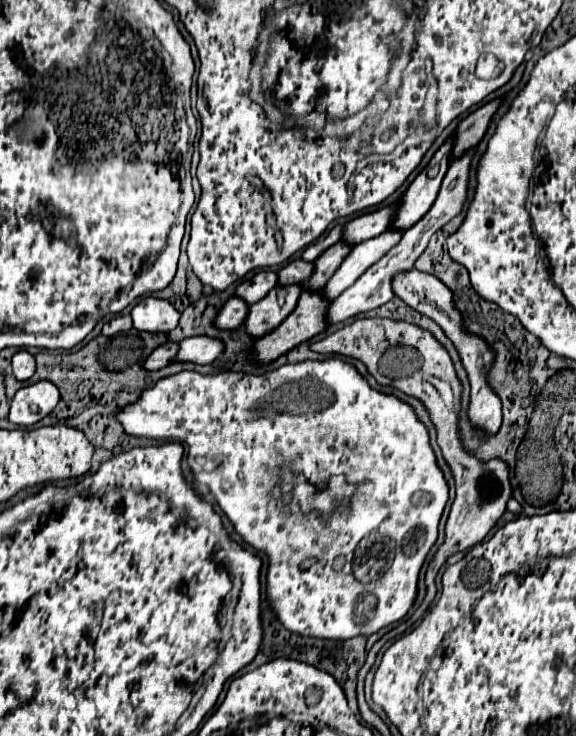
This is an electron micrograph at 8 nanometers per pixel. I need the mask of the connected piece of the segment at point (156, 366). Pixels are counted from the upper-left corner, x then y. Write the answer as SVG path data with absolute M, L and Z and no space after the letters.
M166 342L166 344L158 346L158 348L146 358L146 362L144 362L142 366L144 366L144 370L160 370L160 368L164 368L164 366L168 366L168 364L172 362L172 358L174 358L176 352L178 352L178 344Z

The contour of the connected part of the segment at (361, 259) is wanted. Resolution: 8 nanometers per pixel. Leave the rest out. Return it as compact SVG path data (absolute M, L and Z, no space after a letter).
M386 230L380 236L354 246L350 250L350 254L344 258L344 262L340 264L338 272L334 272L334 276L326 282L326 288L322 290L322 296L328 302L332 302L334 298L338 298L348 286L352 286L360 278L362 272L366 272L366 268L370 268L392 246L396 246L400 238L402 238L400 230Z

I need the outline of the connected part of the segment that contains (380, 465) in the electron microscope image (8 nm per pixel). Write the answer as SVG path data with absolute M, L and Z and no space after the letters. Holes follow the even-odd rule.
M340 358L322 362L308 360L306 368L298 368L298 364L284 364L282 368L260 376L244 372L218 372L208 376L198 372L180 372L162 378L154 388L144 390L140 400L126 406L116 418L132 436L164 439L166 434L166 438L184 440L188 444L188 464L196 482L202 482L214 494L222 512L250 546L264 548L268 552L268 598L286 630L300 636L348 640L360 634L370 636L380 628L402 620L412 608L420 568L436 542L438 522L444 512L444 504L448 502L448 484L442 470L436 466L436 456L428 442L428 430L416 418L414 410L396 396L372 390L352 364ZM310 450L334 454L334 460L328 460L328 470L324 470L322 476L312 478L314 486L326 486L328 478L336 474L336 464L342 464L338 474L350 470L352 482L356 482L358 476L358 492L352 496L348 516L336 532L330 532L328 528L322 538L320 534L308 534L304 538L304 524L298 524L302 522L302 516L296 510L292 510L292 516L282 520L282 506L278 504L278 498L272 496L272 488L282 484L278 470L280 460L304 460L304 454L310 454ZM306 558L314 558L314 564L310 568L300 568ZM360 592L376 596L374 614L364 624L354 620L354 608Z

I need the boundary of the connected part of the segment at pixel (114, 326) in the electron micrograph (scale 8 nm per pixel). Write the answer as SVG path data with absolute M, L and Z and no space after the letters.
M116 316L116 318L112 318L110 322L104 324L102 334L104 336L114 336L114 334L120 334L120 332L128 332L130 328L132 328L132 318L130 316Z

